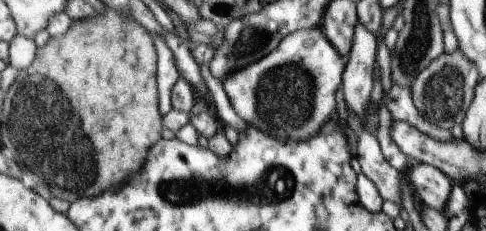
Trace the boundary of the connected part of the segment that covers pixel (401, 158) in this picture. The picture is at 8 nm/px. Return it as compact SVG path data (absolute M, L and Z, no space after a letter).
M384 103L378 106L378 129L376 129L375 138L380 148L382 157L397 171L403 174L407 169L406 156L396 147L390 137L390 127L392 127L390 112L386 109Z

